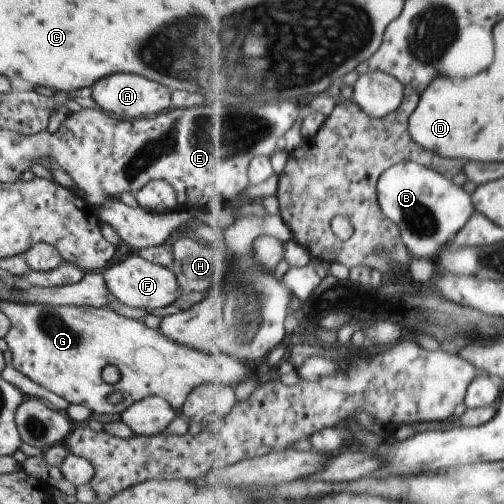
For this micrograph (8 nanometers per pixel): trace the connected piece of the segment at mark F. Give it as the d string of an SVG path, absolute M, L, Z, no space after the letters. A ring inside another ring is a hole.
M132 252L126 260L106 267L102 272L104 282L106 282L106 286L114 298L125 305L147 310L150 313L157 308L174 304L180 295L178 280L170 268L164 268L160 264L152 264L136 252Z

